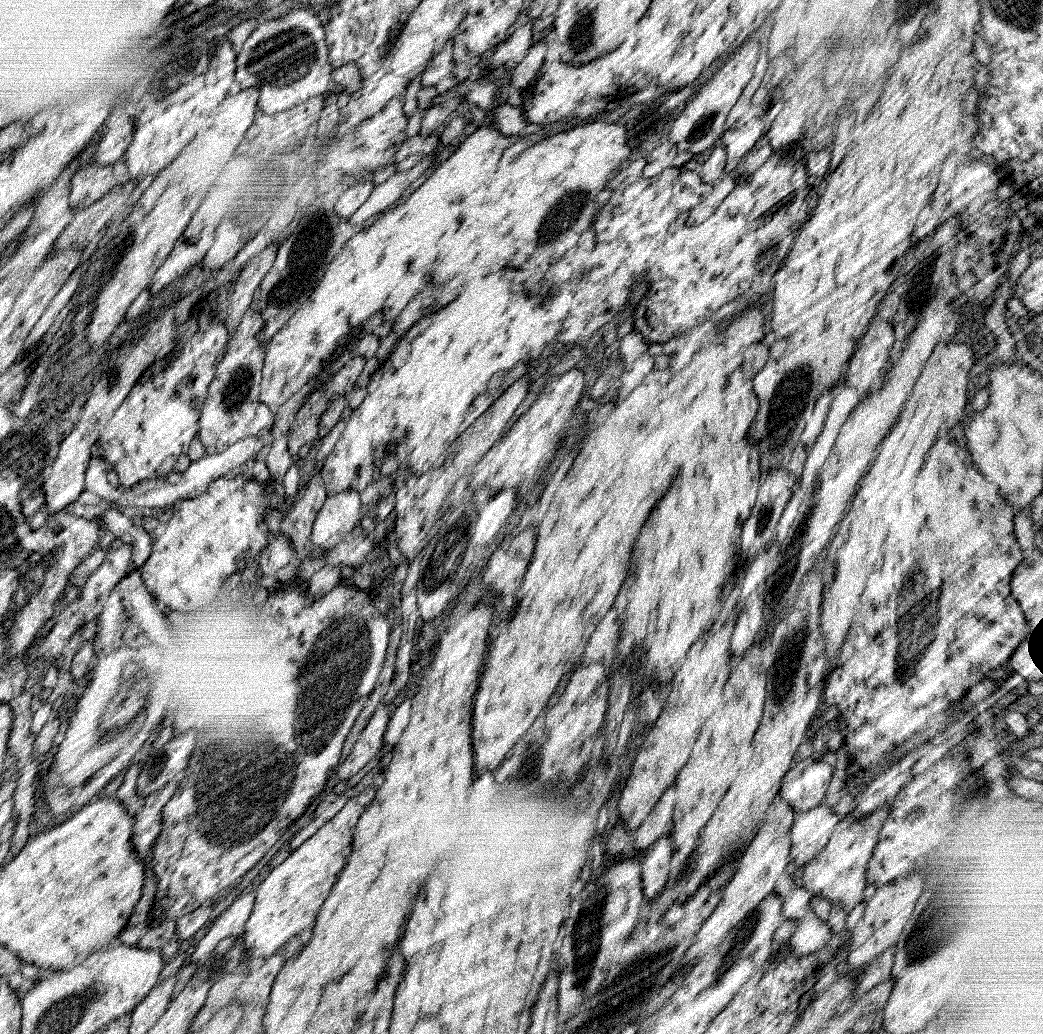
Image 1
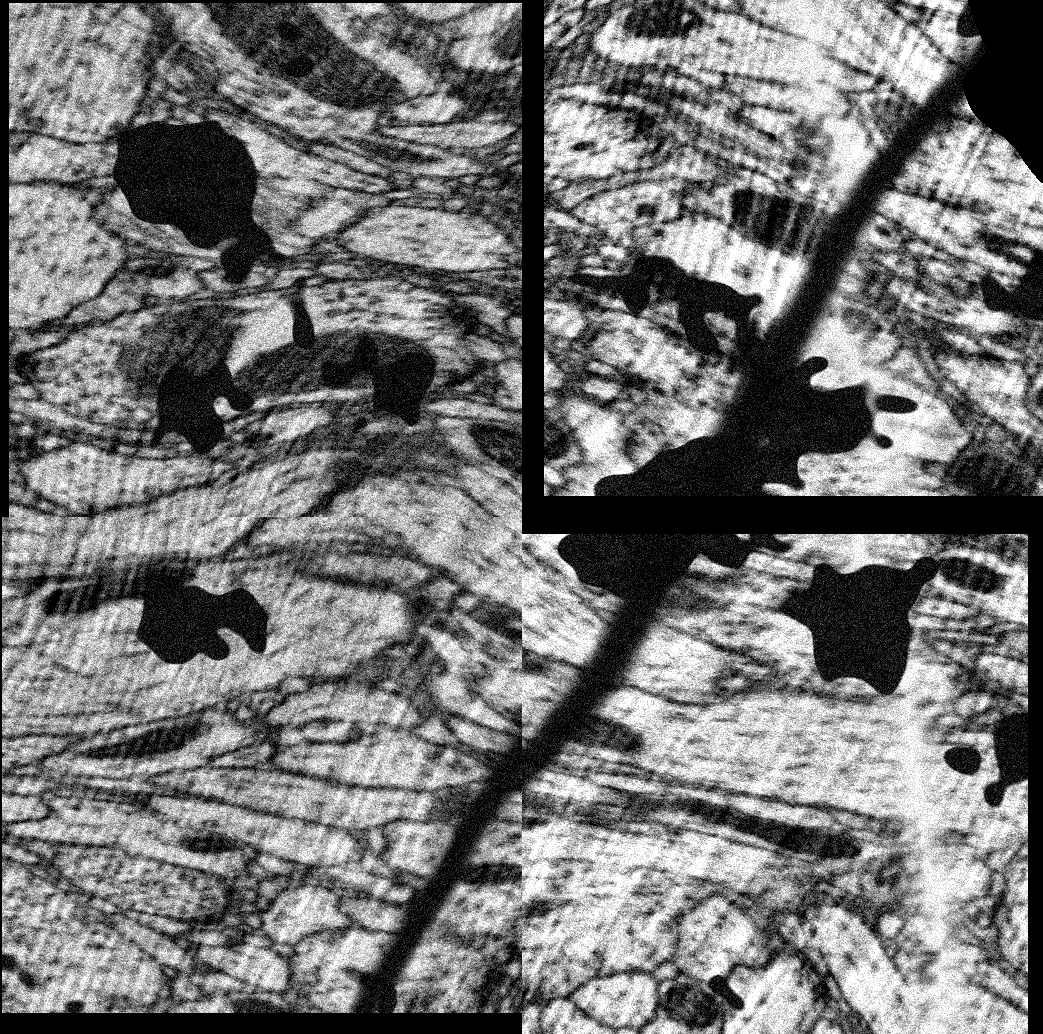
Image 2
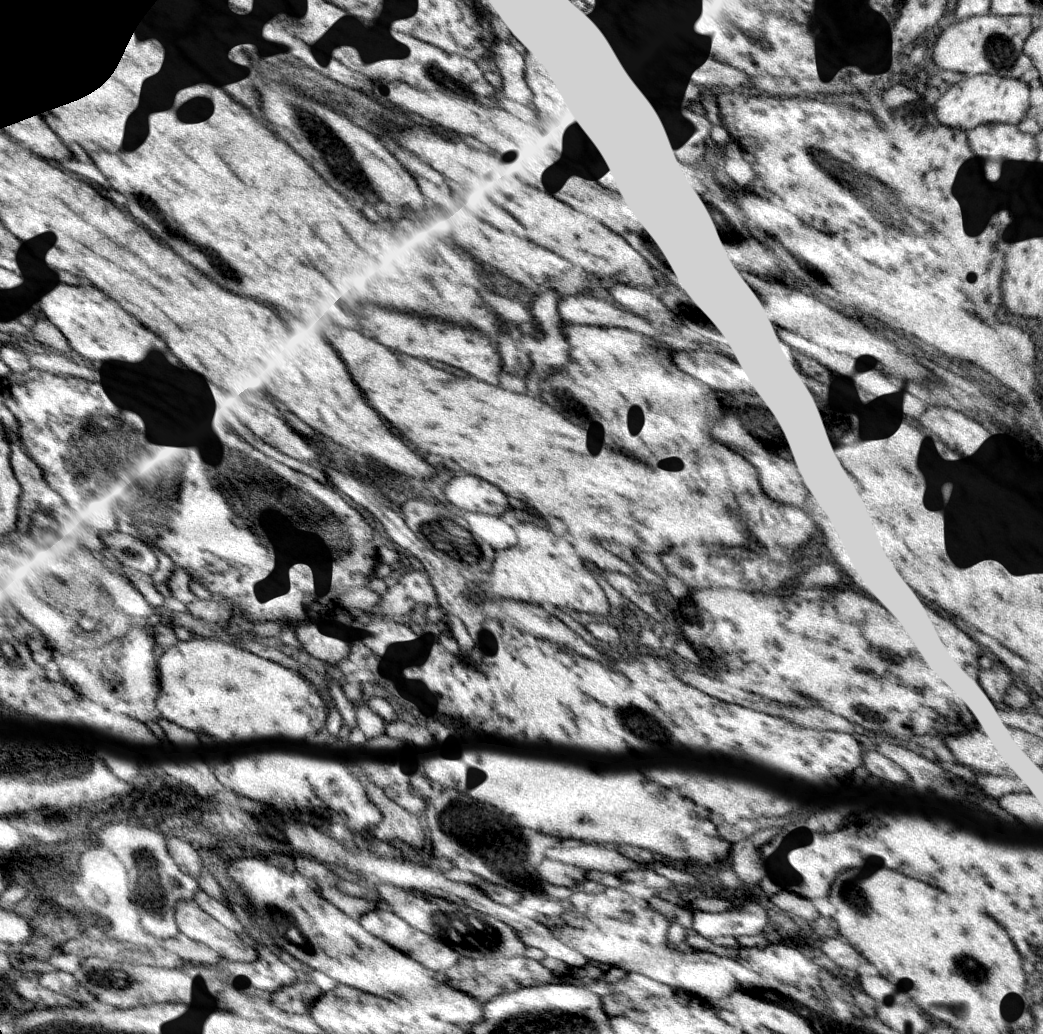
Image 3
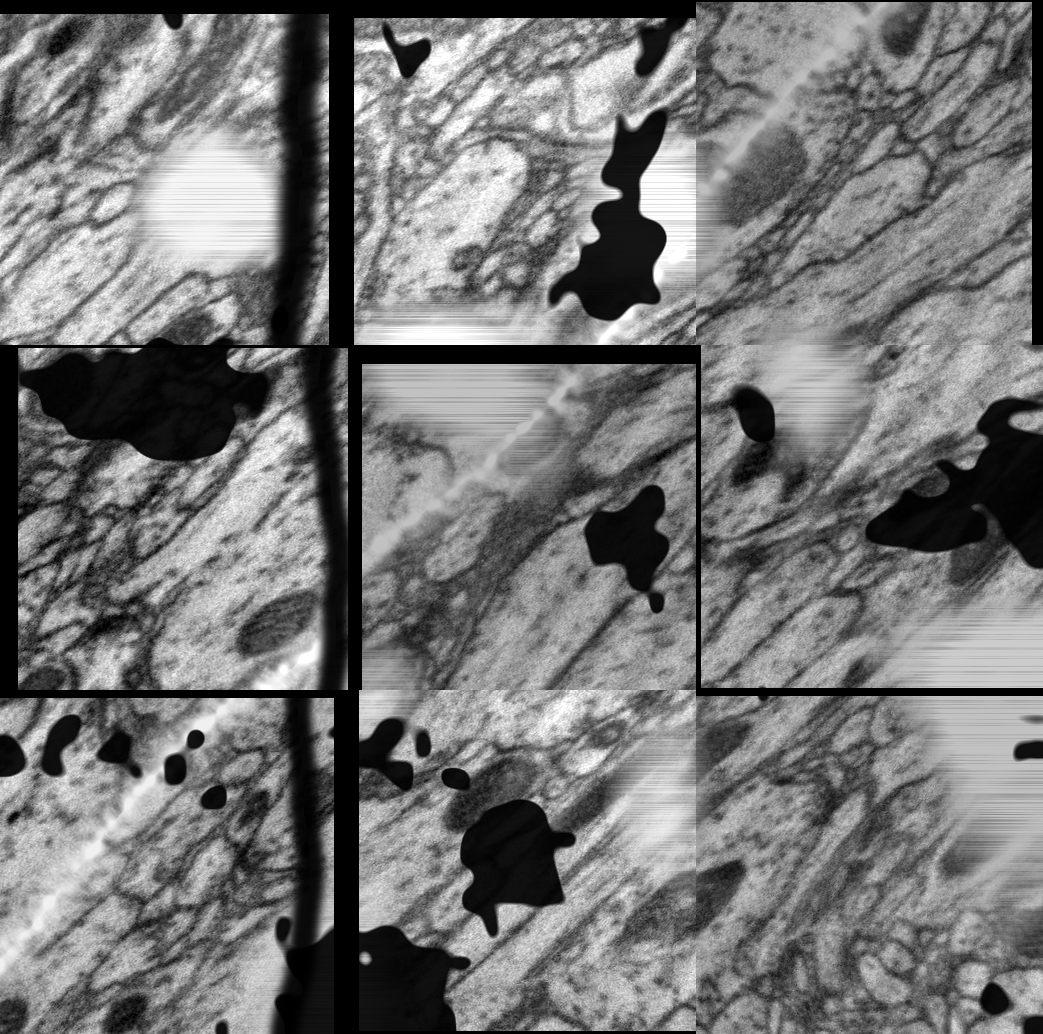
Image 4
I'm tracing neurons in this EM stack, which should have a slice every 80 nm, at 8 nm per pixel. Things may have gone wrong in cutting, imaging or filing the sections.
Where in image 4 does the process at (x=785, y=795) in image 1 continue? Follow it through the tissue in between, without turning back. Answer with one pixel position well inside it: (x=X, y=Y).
(x=851, y=732)

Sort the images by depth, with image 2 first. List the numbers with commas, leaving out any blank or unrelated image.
2, 3, 1, 4

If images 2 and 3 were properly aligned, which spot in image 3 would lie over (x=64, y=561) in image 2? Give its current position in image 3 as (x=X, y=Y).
(x=136, y=235)

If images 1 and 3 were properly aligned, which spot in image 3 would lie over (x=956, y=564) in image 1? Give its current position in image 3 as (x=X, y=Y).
(x=949, y=223)

